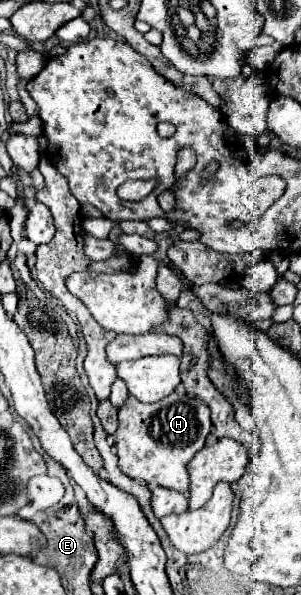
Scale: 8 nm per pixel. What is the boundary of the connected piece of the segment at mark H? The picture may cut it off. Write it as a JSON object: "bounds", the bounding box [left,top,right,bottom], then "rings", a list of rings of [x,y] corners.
{"bounds":[115,392,209,494],"rings":[[[173,392],[155,404],[143,404],[129,396],[119,410],[119,428],[115,432],[119,468],[133,480],[187,494],[189,474],[185,466],[203,448],[209,430],[209,408],[197,398]]]}

